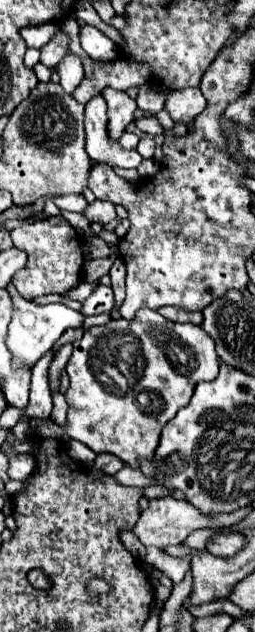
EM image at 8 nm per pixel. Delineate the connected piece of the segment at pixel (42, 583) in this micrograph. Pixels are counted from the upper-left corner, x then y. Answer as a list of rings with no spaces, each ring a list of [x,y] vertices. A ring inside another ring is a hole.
[[[42,569],[30,570],[30,573],[27,574],[27,579],[30,581],[30,585],[32,585],[34,589],[38,589],[38,591],[46,591],[46,589],[52,587],[50,577],[48,577]],[[36,575],[38,575],[38,577],[36,577]]]

